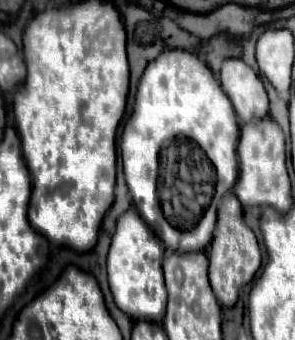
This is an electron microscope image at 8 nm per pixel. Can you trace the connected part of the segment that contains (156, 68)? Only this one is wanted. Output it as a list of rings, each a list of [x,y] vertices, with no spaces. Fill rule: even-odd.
[[[170,50],[162,52],[156,60],[148,64],[138,84],[134,112],[126,122],[120,140],[120,152],[132,202],[168,250],[196,252],[210,242],[216,224],[216,208],[222,196],[236,184],[238,178],[238,138],[240,126],[238,120],[234,120],[232,102],[220,88],[220,82],[214,78],[212,70],[202,60],[198,60],[196,54],[186,50]],[[174,134],[188,134],[206,152],[216,168],[216,190],[212,204],[204,212],[198,226],[192,228],[192,232],[182,232],[170,226],[162,214],[158,200],[158,154],[162,144]]]

